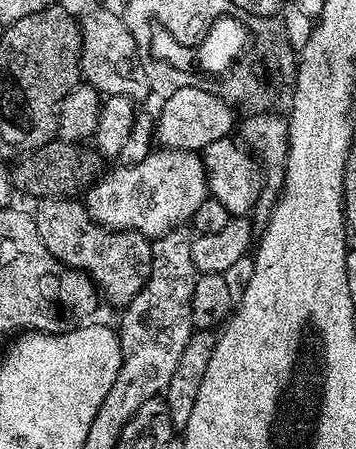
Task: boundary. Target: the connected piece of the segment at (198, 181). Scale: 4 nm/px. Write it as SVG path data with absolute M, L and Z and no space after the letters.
M158 149L134 166L120 165L119 168L103 174L87 188L84 202L91 219L107 230L138 231L153 241L160 235L181 228L182 222L193 220L196 209L208 197L206 165L203 156L196 151L172 151Z

